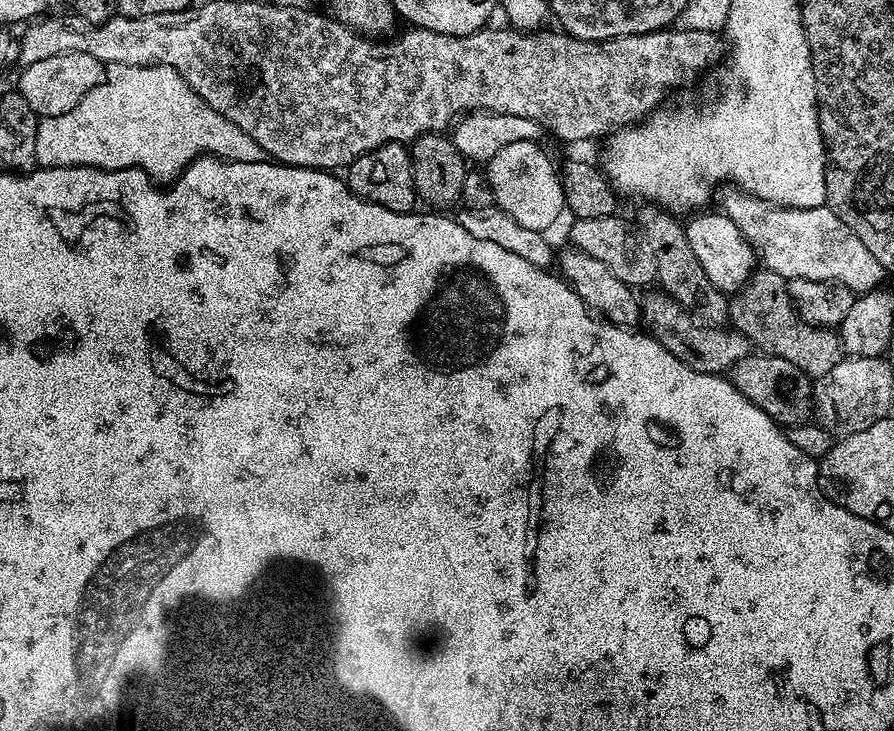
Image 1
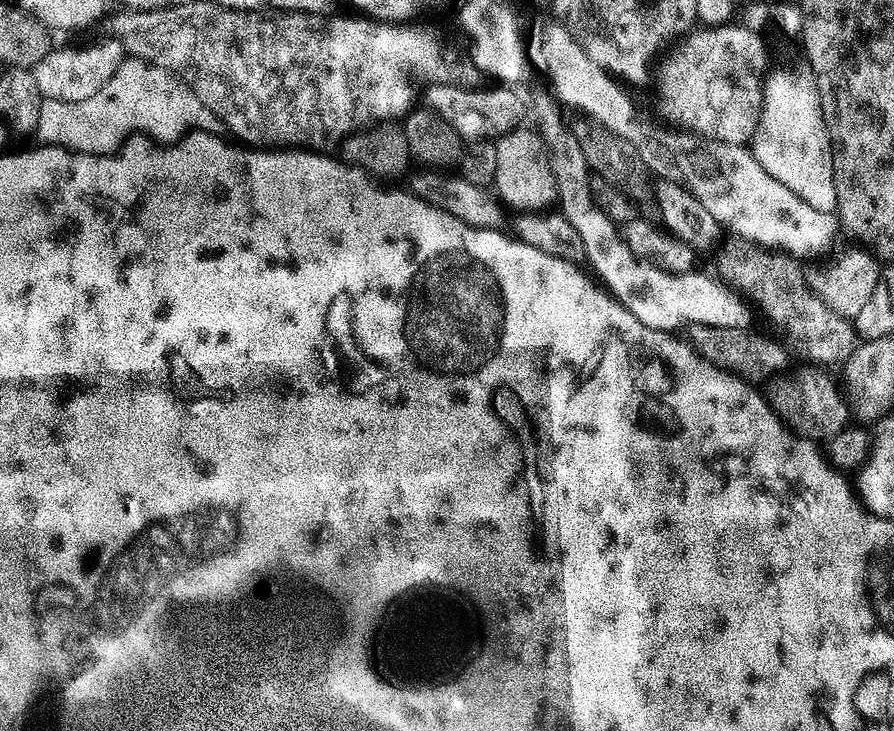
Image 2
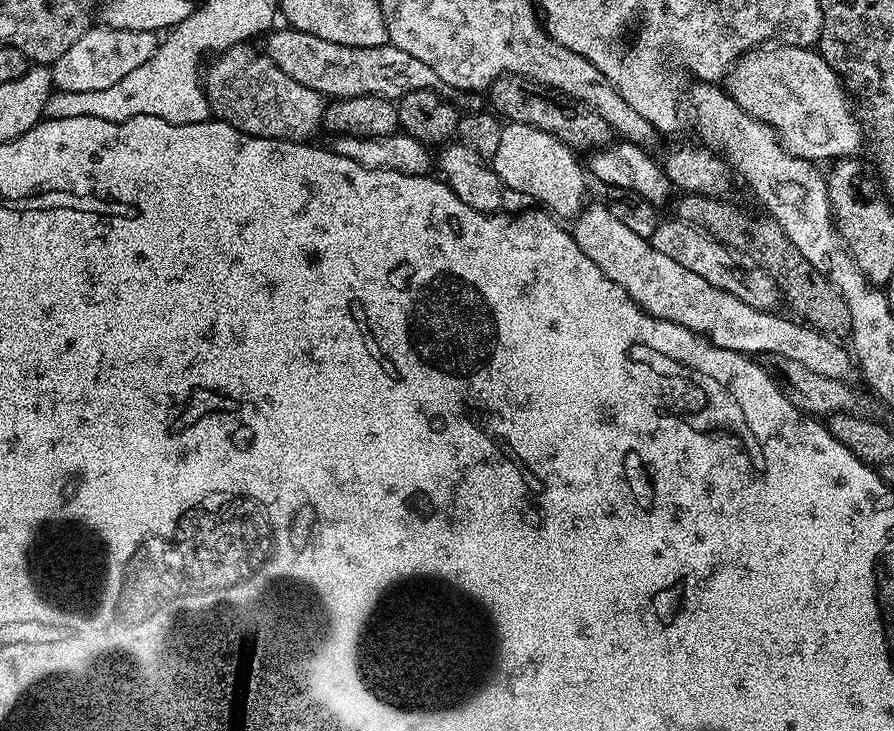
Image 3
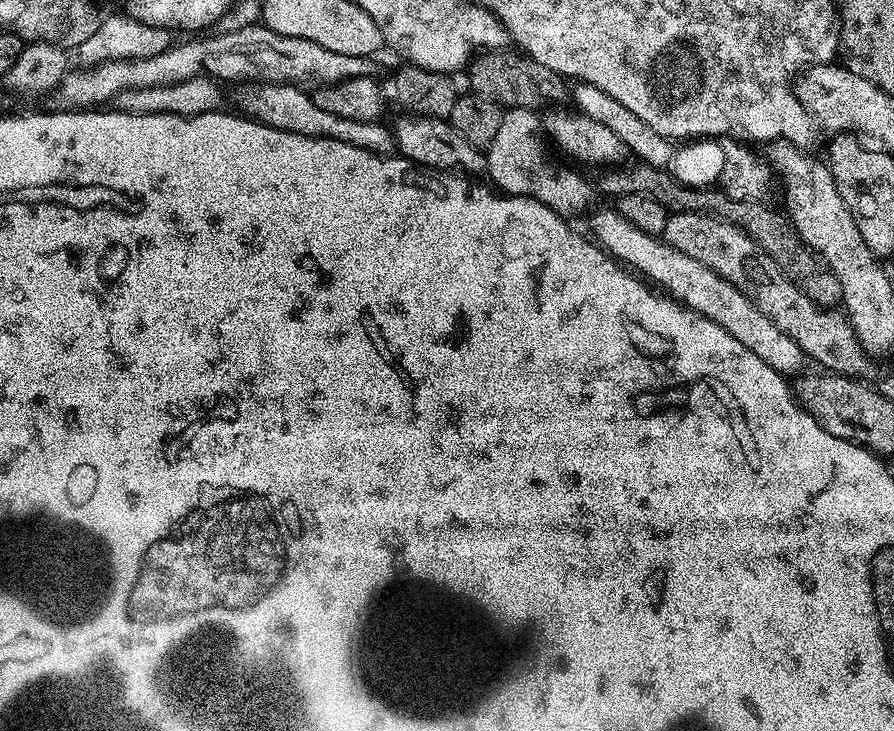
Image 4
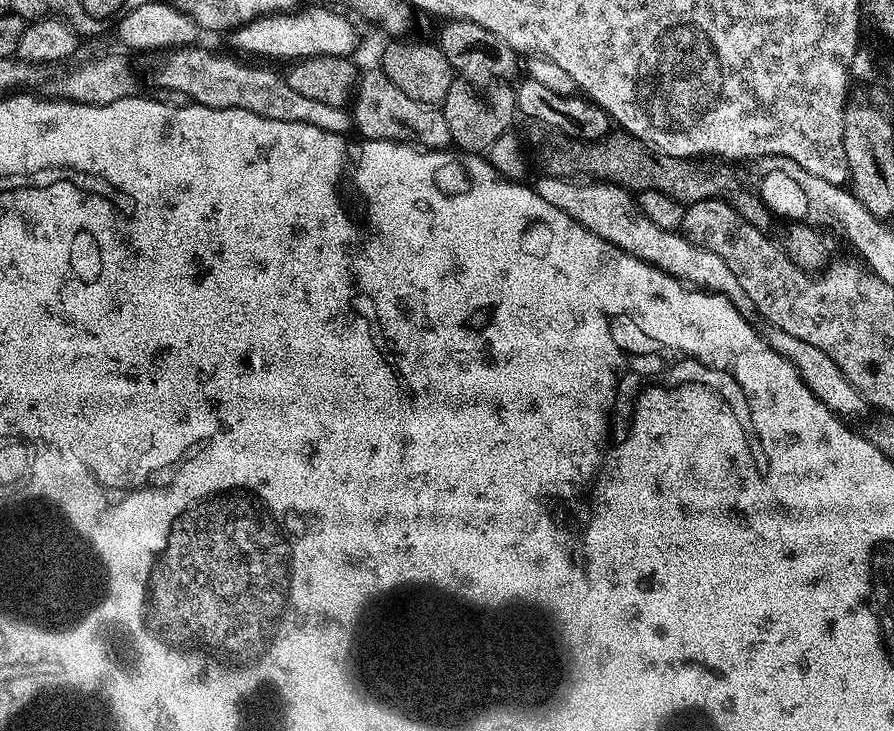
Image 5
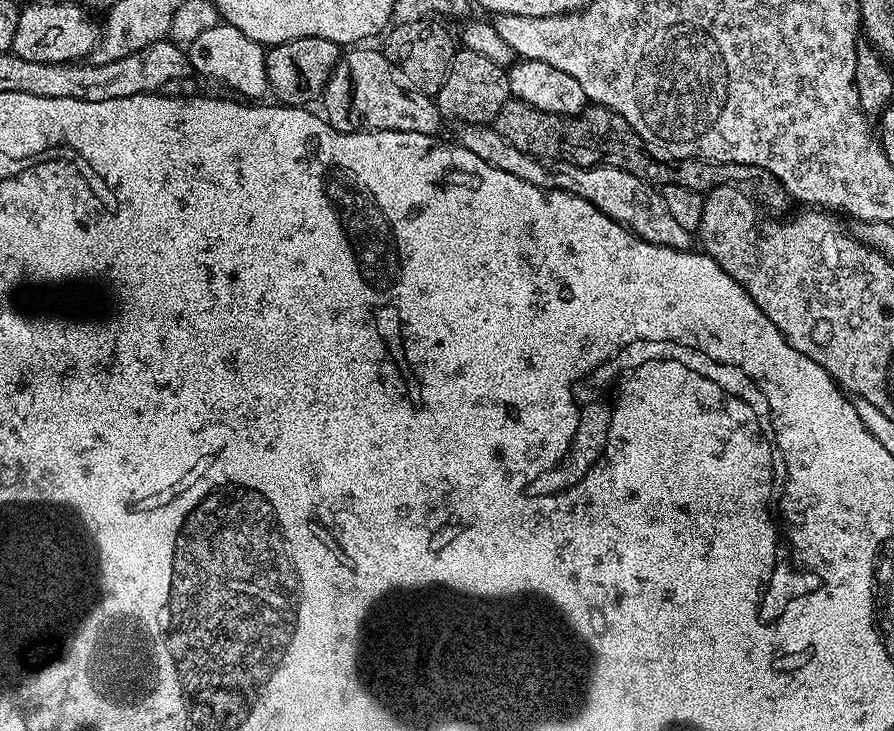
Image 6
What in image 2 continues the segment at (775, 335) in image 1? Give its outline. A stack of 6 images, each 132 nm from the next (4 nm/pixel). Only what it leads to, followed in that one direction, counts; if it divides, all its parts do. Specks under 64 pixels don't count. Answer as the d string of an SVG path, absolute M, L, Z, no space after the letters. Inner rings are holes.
M732 236L731 238L728 238L728 241L726 241L724 245L722 244L723 243L719 245L719 248L721 247L720 253L718 253L716 256L717 270L715 269L715 271L718 273L719 279L723 280L724 283L732 289L732 291L739 292L740 295L748 301L749 305L755 306L757 309L759 309L758 307L760 307L761 310L764 311L765 314L768 315L769 318L772 319L778 327L782 328L786 332L789 332L789 334L792 335L793 338L796 339L802 347L804 347L805 354L808 355L810 359L818 363L815 365L828 366L824 364L836 363L843 365L847 360L849 360L850 357L852 357L858 343L855 323L853 323L853 321L849 319L849 317L838 314L834 310L830 310L830 306L826 306L826 302L822 302L822 298L818 298L818 294L814 294L814 290L812 290L808 285L808 274L805 265L801 263L801 261L797 260L794 256L788 255L787 252L777 252L775 248L764 248L760 244L755 244L754 242L750 242L749 240L744 240L740 236Z

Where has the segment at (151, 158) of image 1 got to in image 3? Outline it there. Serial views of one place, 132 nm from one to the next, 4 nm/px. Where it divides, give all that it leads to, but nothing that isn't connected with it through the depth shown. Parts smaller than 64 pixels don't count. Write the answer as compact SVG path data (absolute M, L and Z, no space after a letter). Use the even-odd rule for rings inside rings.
M200 12L200 16L190 14L190 18L186 18L186 22L171 29L159 41L154 58L150 58L150 62L142 62L142 66L138 66L138 70L126 74L126 78L122 78L122 82L114 82L114 86L110 86L107 90L86 90L82 94L53 91L52 97L46 102L45 117L57 120L58 118L89 116L120 124L135 116L153 116L162 118L171 124L197 124L209 119L210 116L208 99L202 83L200 55L203 52L212 52L211 54L225 52L227 48L232 48L235 44L249 41L250 36L256 36L259 32L261 34L267 33L272 27L273 24L269 22L268 16L241 16L239 18L239 16L204 16L204 12Z

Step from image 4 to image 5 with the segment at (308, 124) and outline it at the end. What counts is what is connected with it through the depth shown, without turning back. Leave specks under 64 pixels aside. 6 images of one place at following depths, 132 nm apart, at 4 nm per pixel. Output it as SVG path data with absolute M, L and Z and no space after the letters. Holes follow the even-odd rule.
M189 46L186 48L169 48L160 50L151 57L152 65L148 68L148 80L154 87L160 88L164 92L181 92L193 104L201 104L202 106L210 106L211 108L233 108L234 110L250 110L250 114L258 114L262 118L274 118L274 122L306 122L310 126L318 126L318 130L326 130L327 132L339 132L348 134L353 131L354 125L349 109L347 107L339 108L338 106L326 106L326 102L317 102L315 98L305 98L303 94L298 94L288 85L287 79L283 75L280 76L276 72L271 72L268 68L251 68L248 64L243 64L240 60L235 60L235 55L219 56L216 52L207 52L201 46Z

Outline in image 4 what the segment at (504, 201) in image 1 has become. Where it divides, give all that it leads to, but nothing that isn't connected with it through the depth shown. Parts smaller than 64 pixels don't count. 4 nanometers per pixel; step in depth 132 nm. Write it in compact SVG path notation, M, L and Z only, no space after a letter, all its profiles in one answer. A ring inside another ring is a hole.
M509 107L498 126L498 134L489 144L485 169L490 181L501 193L530 197L542 202L562 217L582 211L588 204L593 187L570 170L554 170L544 154L546 133L541 117L533 109Z

